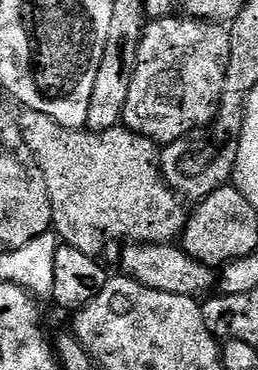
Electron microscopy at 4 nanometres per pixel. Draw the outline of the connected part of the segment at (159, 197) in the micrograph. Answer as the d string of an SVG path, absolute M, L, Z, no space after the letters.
M22 113L19 123L25 141L45 171L53 207L52 227L64 243L100 257L108 240L173 244L184 232L186 205L162 176L159 148L153 141L124 126L91 132L65 128L47 114Z

